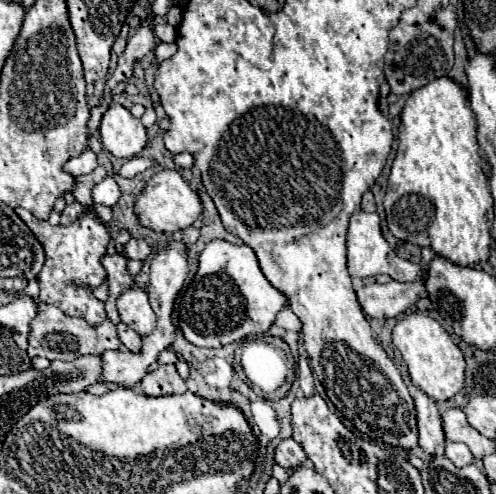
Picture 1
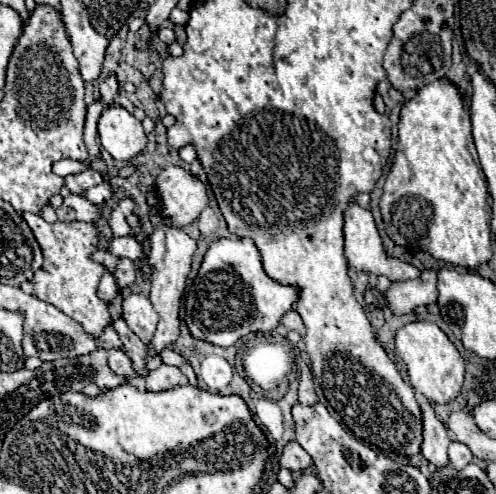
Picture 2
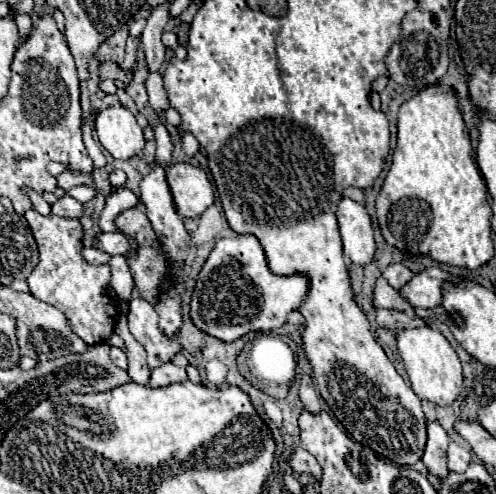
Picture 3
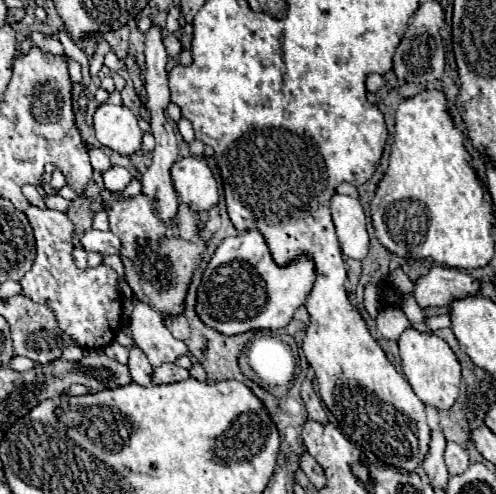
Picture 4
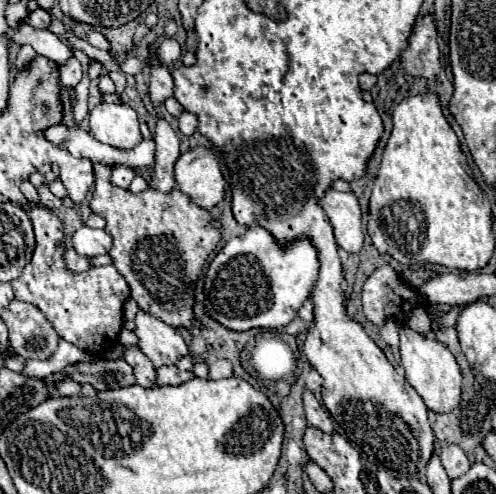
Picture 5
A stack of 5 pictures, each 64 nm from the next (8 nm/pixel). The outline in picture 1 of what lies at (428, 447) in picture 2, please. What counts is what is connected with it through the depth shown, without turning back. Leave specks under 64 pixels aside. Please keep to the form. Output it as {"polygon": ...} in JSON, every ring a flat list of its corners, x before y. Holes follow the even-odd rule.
{"polygon":[[412,392,416,404,416,420,418,420,418,444,424,452,436,456,444,454,444,432,440,424,440,412,436,408,436,400,426,396,424,392]]}

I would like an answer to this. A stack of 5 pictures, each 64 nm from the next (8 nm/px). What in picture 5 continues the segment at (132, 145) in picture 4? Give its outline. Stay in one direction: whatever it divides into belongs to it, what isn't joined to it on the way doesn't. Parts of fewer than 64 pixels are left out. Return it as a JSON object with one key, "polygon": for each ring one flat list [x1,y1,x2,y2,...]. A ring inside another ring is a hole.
{"polygon":[[98,104,90,112,90,130,96,140,120,150,132,150,142,140,136,112,126,104]]}

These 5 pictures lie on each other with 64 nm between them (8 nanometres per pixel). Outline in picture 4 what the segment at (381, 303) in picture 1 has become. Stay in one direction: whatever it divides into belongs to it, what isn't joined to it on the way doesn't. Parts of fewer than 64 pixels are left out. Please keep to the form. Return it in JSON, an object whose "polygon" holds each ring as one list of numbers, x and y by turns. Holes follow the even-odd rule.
{"polygon":[[434,266,426,276,420,276,414,282,414,298,420,308,428,306,446,306,448,300,470,296,480,290,480,282,456,268]]}

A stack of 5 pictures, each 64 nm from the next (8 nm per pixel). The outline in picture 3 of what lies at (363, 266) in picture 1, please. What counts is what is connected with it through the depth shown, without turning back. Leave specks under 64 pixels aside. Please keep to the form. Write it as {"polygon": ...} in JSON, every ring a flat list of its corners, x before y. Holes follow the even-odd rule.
{"polygon":[[342,198,338,204,338,224,344,242,344,256,358,266,374,262,376,240,366,208,350,198],[390,264,390,266,384,268,382,276,390,282,390,286,394,286,394,288,398,290,398,288,404,286,408,280,412,280,414,272,412,272,410,268,406,268,404,264]]}

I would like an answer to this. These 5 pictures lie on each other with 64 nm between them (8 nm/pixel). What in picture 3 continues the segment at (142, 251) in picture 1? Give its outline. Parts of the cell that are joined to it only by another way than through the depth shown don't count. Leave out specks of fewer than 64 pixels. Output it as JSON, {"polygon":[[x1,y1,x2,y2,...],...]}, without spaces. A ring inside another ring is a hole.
{"polygon":[[114,232,114,234,100,234,98,236,98,246,102,252,110,254,110,256,116,256,116,254,122,254,122,256,130,256,134,250,134,246,130,244,130,238,122,232]]}

